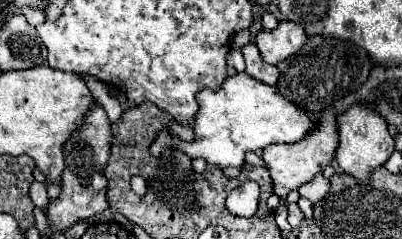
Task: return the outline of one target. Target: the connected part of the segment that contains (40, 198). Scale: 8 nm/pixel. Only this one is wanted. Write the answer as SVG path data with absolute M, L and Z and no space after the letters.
M34 181L32 187L30 187L30 197L34 201L34 205L38 209L42 209L42 213L46 213L46 207L48 207L48 191L46 191L46 183L38 183Z

